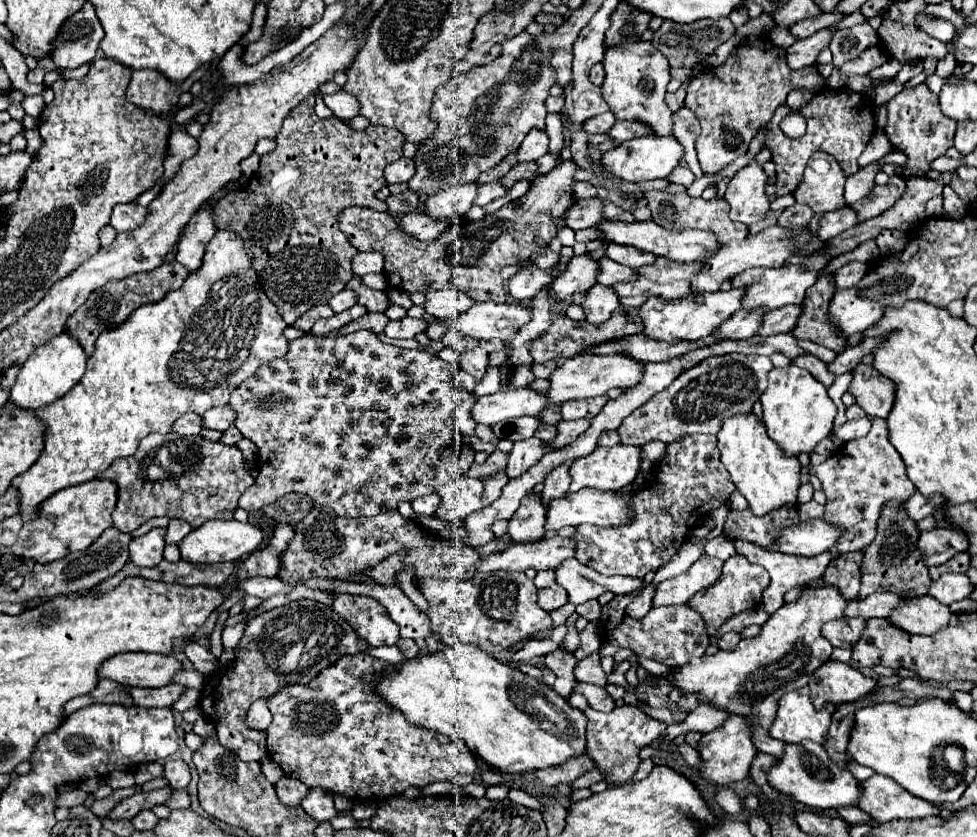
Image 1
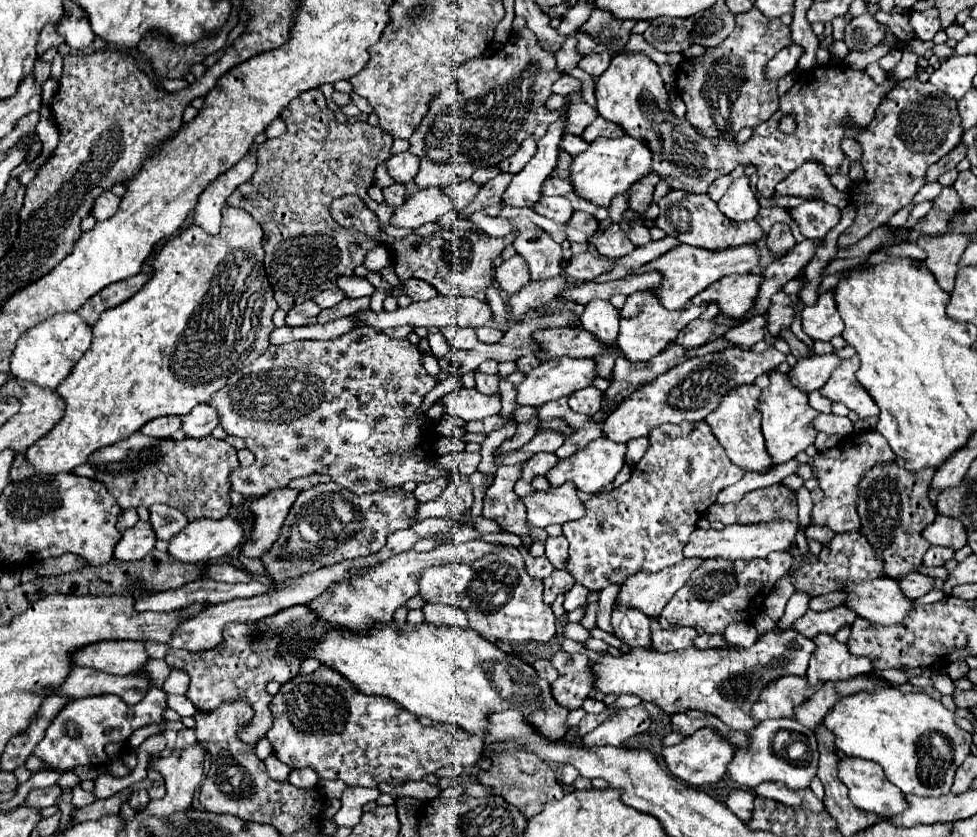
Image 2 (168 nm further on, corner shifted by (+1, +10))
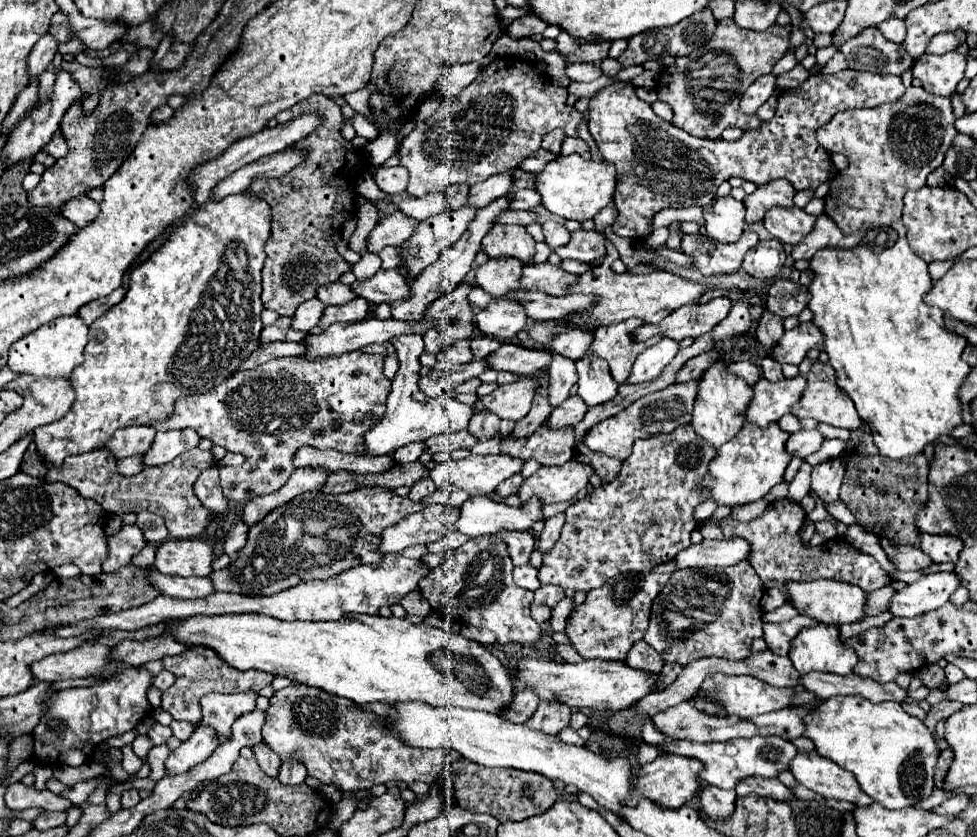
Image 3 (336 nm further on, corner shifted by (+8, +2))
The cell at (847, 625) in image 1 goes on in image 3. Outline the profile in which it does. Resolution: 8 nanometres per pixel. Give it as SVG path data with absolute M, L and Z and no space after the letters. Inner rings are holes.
M797 615L789 621L783 623L765 623L763 625L763 639L767 643L767 647L771 651L775 651L775 655L787 655L789 653L789 645L793 641L793 637L803 629L803 627L813 627L817 625L815 619L807 619L803 615Z

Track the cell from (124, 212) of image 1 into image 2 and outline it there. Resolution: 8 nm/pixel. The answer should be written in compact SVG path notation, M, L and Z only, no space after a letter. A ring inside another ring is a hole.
M106 191L102 193L96 203L94 203L94 209L92 209L92 215L98 219L98 221L106 221L110 219L120 207L120 197L116 197L112 191Z

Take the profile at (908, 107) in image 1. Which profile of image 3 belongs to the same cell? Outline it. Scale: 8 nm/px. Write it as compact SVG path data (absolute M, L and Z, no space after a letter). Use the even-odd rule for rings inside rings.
M909 87L905 95L895 103L885 103L873 109L853 109L837 113L827 125L817 131L817 141L827 151L845 153L849 159L849 167L829 181L829 193L823 199L823 213L835 221L843 235L851 235L859 229L869 231L877 227L889 227L901 217L903 195L909 189L923 187L927 175L943 163L945 151L951 147L951 141L957 135L953 123L955 115L951 109L951 99L931 95L923 87Z

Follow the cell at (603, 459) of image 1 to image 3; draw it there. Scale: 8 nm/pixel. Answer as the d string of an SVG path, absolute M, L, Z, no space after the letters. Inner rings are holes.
M575 459L559 467L539 467L537 473L533 473L521 483L517 495L523 503L531 495L545 505L571 501L573 495L589 487L591 475L593 475L593 469L589 465L577 463Z

